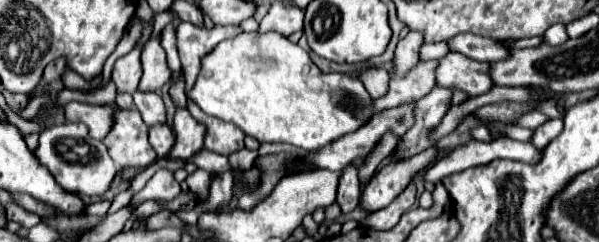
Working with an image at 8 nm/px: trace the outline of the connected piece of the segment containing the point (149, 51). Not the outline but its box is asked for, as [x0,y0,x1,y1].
[138,35,170,91]

